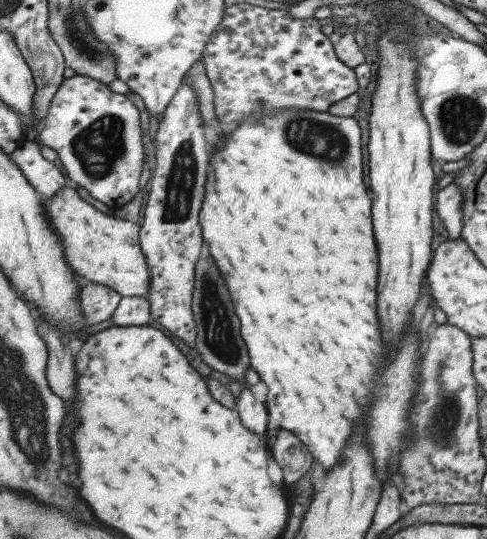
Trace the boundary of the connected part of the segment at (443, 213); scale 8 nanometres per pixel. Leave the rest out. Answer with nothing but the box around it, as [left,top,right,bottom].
[435,182,463,240]

